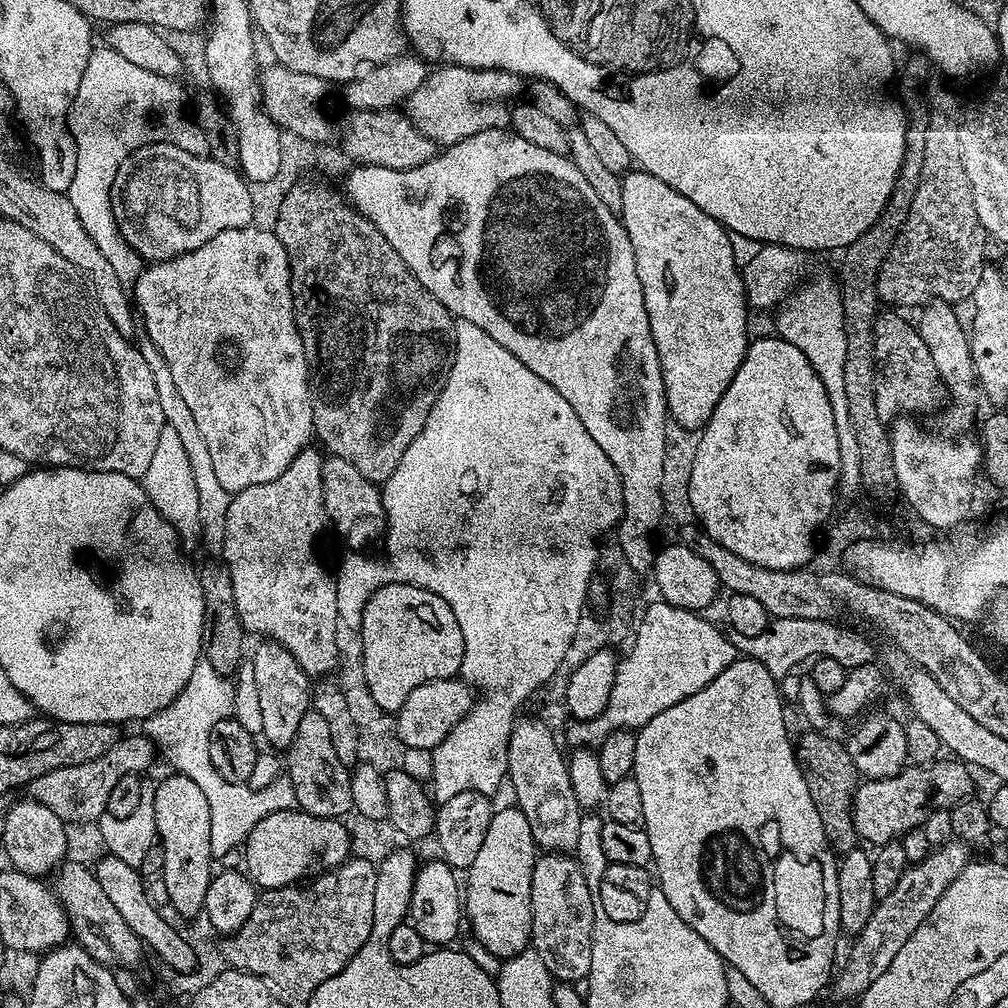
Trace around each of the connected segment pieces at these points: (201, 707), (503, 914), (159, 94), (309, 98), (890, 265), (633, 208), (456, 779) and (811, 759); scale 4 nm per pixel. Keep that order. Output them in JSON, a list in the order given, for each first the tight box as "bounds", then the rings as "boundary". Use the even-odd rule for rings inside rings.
[{"bounds":[142,662,297,858],"boundary":[[[198,662],[194,666],[186,684],[182,686],[180,693],[174,698],[172,705],[164,708],[161,712],[154,713],[142,724],[143,735],[154,742],[159,755],[161,752],[168,759],[168,764],[172,767],[169,769],[175,770],[179,775],[190,778],[190,782],[194,782],[194,786],[198,786],[198,790],[202,790],[202,794],[206,794],[206,803],[210,806],[210,850],[213,857],[216,858],[226,855],[227,852],[234,851],[235,848],[237,851],[244,841],[248,839],[250,830],[266,814],[274,814],[278,810],[297,807],[294,786],[286,774],[281,774],[278,779],[275,779],[270,786],[265,788],[250,788],[247,783],[231,784],[216,768],[213,760],[213,732],[215,727],[218,726],[218,722],[227,720],[233,715],[235,688],[235,683],[227,675],[217,672],[212,663]]]},{"bounds":[462,806,538,958],"boundary":[[[509,806],[509,808],[504,808],[501,810],[493,811],[492,813],[492,821],[490,822],[490,830],[486,830],[486,842],[482,842],[482,850],[478,850],[478,858],[474,858],[474,862],[471,864],[470,867],[466,870],[466,876],[468,876],[468,884],[466,880],[466,887],[463,889],[462,892],[462,908],[463,911],[466,913],[466,924],[468,927],[468,924],[470,927],[472,927],[471,935],[474,937],[474,939],[481,943],[482,946],[486,948],[490,952],[490,954],[497,956],[499,958],[507,958],[509,956],[517,956],[519,952],[525,951],[529,947],[530,941],[532,939],[532,907],[530,906],[530,890],[532,889],[532,868],[535,866],[536,861],[538,859],[538,849],[536,846],[536,843],[534,842],[534,838],[530,834],[530,822],[526,822],[526,814],[522,814],[522,810],[520,808],[517,808],[515,806]]]},{"bounds":[66,47,208,250],"boundary":[[[93,47],[86,62],[86,70],[82,74],[82,82],[78,86],[78,94],[72,102],[70,127],[76,137],[78,170],[74,170],[74,178],[66,189],[66,195],[70,198],[74,210],[78,210],[78,218],[82,218],[82,226],[86,226],[86,232],[96,237],[98,250],[108,248],[108,232],[122,232],[118,216],[116,221],[116,216],[112,213],[112,183],[115,182],[116,175],[118,180],[133,152],[143,148],[145,144],[154,144],[170,138],[171,143],[178,145],[182,150],[193,152],[195,156],[205,155],[208,143],[202,129],[192,122],[180,124],[179,118],[175,116],[175,112],[184,104],[184,92],[176,83],[175,79],[159,76],[150,70],[144,70],[142,66],[134,66],[134,62],[122,58],[122,54],[118,54],[113,48]]]},{"bounds":[259,62,332,146],"boundary":[[[275,62],[269,63],[268,69],[259,73],[259,86],[262,104],[270,113],[272,120],[286,131],[293,131],[298,138],[315,146],[322,146],[332,136],[332,120],[324,113],[324,95],[329,85],[322,78],[310,74],[298,74]]]},{"bounds":[876,112,986,309],"boundary":[[[948,112],[935,116],[928,122],[926,158],[918,194],[914,194],[910,214],[904,218],[902,230],[876,275],[877,297],[888,303],[885,305],[901,309],[912,308],[915,304],[924,306],[932,301],[959,305],[959,300],[967,301],[971,297],[986,267],[986,233],[980,224],[978,210],[974,210],[970,178],[966,178],[962,153],[958,150],[960,125],[957,117]]]},{"bounds":[620,170,750,430],"boundary":[[[632,170],[621,179],[620,185],[622,186],[620,216],[630,238],[630,246],[634,250],[638,282],[642,282],[642,298],[646,302],[646,314],[650,322],[650,334],[654,338],[654,346],[658,350],[658,362],[662,366],[666,412],[681,429],[696,428],[695,430],[700,430],[703,429],[709,418],[714,414],[714,406],[718,406],[722,394],[726,394],[734,374],[738,374],[738,368],[742,366],[744,355],[748,353],[750,343],[750,335],[748,336],[750,305],[744,289],[742,268],[736,265],[736,252],[732,249],[733,237],[727,228],[722,227],[714,218],[710,218],[710,214],[706,214],[706,210],[698,210],[698,206],[694,206],[694,202],[690,202],[690,198],[678,194],[678,190],[674,190],[670,186],[666,186],[666,182],[654,178],[654,174],[643,170]]]},{"bounds":[430,716,509,804],"boundary":[[[465,716],[430,754],[432,756],[430,786],[433,799],[440,804],[449,801],[455,794],[464,792],[477,791],[492,796],[507,777],[509,731],[488,732],[484,736],[468,736],[468,728],[464,728],[464,724],[468,724]]]},{"bounds":[794,730,858,846],"boundary":[[[807,730],[808,732],[804,732],[798,739],[795,741],[794,747],[796,749],[796,761],[798,762],[798,766],[802,770],[802,778],[806,778],[806,790],[810,790],[810,798],[814,798],[814,806],[818,806],[818,818],[822,818],[822,822],[824,823],[824,831],[827,832],[829,841],[837,842],[836,840],[841,840],[842,843],[848,844],[844,846],[852,846],[857,843],[858,836],[853,829],[852,826],[852,797],[856,794],[856,789],[858,787],[858,773],[856,771],[856,767],[854,766],[854,762],[852,761],[852,755],[849,754],[845,745],[843,743],[835,744],[834,741],[831,740],[830,737],[824,736],[823,731],[820,730]]]}]

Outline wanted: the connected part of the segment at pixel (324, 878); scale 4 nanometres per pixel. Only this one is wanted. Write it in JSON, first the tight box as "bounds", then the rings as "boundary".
{"bounds":[224,858,377,1002],"boundary":[[[349,858],[337,868],[321,871],[317,880],[309,879],[307,882],[287,884],[284,888],[261,891],[244,925],[225,939],[228,941],[224,944],[224,956],[232,963],[229,965],[260,977],[285,997],[293,996],[297,1002],[308,1000],[310,994],[326,982],[326,978],[334,978],[334,974],[338,974],[338,970],[342,970],[342,966],[346,966],[346,962],[350,962],[350,958],[354,958],[354,954],[371,941],[376,870],[377,865],[371,859]]]}

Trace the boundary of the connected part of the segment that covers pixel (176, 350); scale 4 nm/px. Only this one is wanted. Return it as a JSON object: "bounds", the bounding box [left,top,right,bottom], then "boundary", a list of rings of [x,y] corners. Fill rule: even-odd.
{"bounds":[134,226,314,494],"boundary":[[[253,226],[247,228],[235,228],[234,230],[222,230],[222,234],[214,234],[214,238],[210,238],[202,246],[198,246],[198,250],[193,252],[183,252],[181,256],[174,256],[170,260],[161,260],[159,262],[152,262],[141,271],[139,279],[134,282],[134,289],[136,288],[136,298],[134,294],[134,304],[140,312],[144,315],[144,328],[148,331],[147,339],[151,344],[162,354],[162,358],[166,358],[166,362],[170,366],[170,374],[174,377],[174,382],[178,385],[178,390],[182,393],[182,398],[186,401],[187,408],[194,414],[194,423],[198,425],[198,431],[201,432],[203,440],[206,442],[207,448],[210,450],[210,459],[214,461],[214,475],[217,476],[218,482],[223,486],[227,492],[233,494],[246,490],[250,486],[258,486],[262,482],[274,482],[274,478],[278,478],[290,466],[290,462],[294,462],[294,458],[298,453],[306,447],[309,447],[310,441],[314,436],[314,429],[312,426],[312,401],[308,390],[309,370],[306,362],[306,350],[302,346],[302,338],[298,334],[298,326],[294,318],[294,306],[292,305],[292,291],[290,290],[290,262],[286,250],[282,246],[282,242],[278,242],[275,231],[267,232],[260,230]]]}

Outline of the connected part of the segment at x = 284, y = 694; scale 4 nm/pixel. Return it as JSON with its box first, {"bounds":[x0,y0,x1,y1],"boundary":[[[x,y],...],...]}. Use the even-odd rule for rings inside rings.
{"bounds":[250,639,312,750],"boundary":[[[265,639],[254,650],[250,663],[254,670],[258,699],[262,710],[261,737],[266,738],[273,749],[284,750],[292,744],[295,731],[305,712],[311,707],[312,682],[299,662],[285,647],[276,641]]]}

